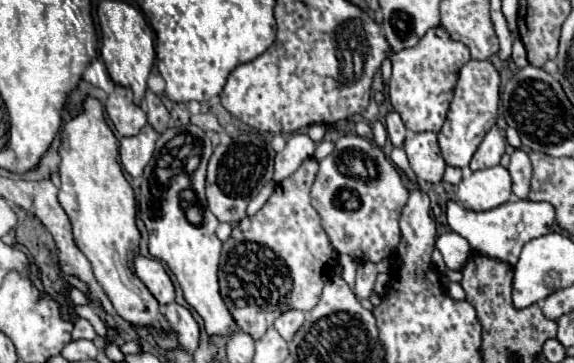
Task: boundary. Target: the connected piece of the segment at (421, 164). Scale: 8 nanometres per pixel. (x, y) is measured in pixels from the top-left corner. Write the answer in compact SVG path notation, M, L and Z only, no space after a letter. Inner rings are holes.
M419 132L405 138L403 150L409 158L411 170L419 180L425 182L441 182L445 172L445 162L437 144L435 132Z

